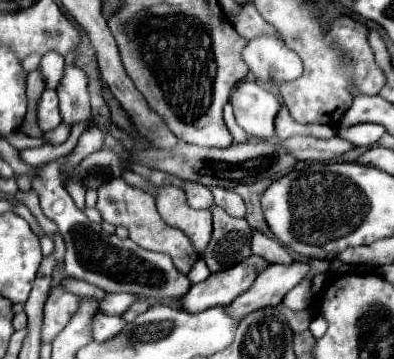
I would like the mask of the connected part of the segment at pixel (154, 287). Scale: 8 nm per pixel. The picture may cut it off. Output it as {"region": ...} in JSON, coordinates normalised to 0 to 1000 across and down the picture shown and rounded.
{"region":[[[173,432],[147,437],[142,448],[112,460],[86,499],[81,521],[102,538],[102,577],[117,604],[142,616],[147,649],[168,677],[168,760],[188,777],[213,777],[264,811],[320,811],[345,822],[386,822],[386,827],[462,827],[482,805],[482,777],[437,744],[437,727],[416,705],[386,705],[330,666],[299,666],[294,655],[274,655],[259,643],[249,621],[234,621],[213,588],[203,588],[178,538],[157,521],[157,448]]]}

